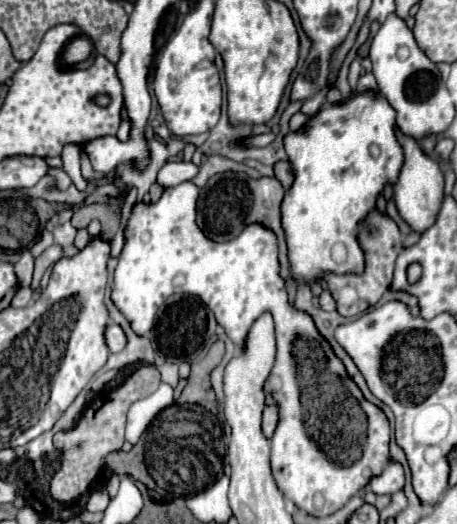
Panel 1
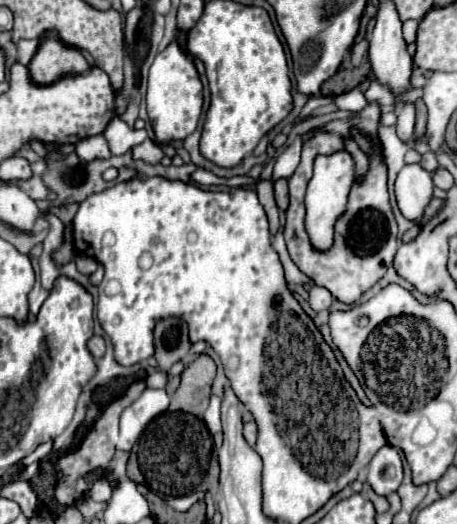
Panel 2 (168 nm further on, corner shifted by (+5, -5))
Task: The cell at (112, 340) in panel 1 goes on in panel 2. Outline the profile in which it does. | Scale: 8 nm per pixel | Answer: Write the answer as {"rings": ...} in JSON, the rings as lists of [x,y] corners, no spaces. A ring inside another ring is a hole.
{"rings":[[[91,337],[89,343],[87,343],[87,349],[91,351],[91,355],[93,355],[95,359],[99,359],[99,357],[103,357],[103,353],[105,353],[105,341],[103,341],[101,337]]]}

